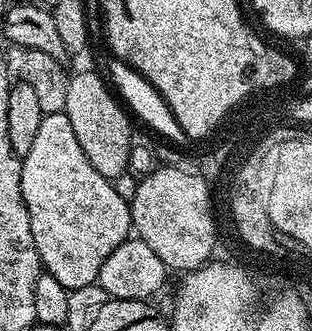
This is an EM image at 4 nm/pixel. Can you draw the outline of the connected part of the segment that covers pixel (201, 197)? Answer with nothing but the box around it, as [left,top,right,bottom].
[131,169,214,271]

